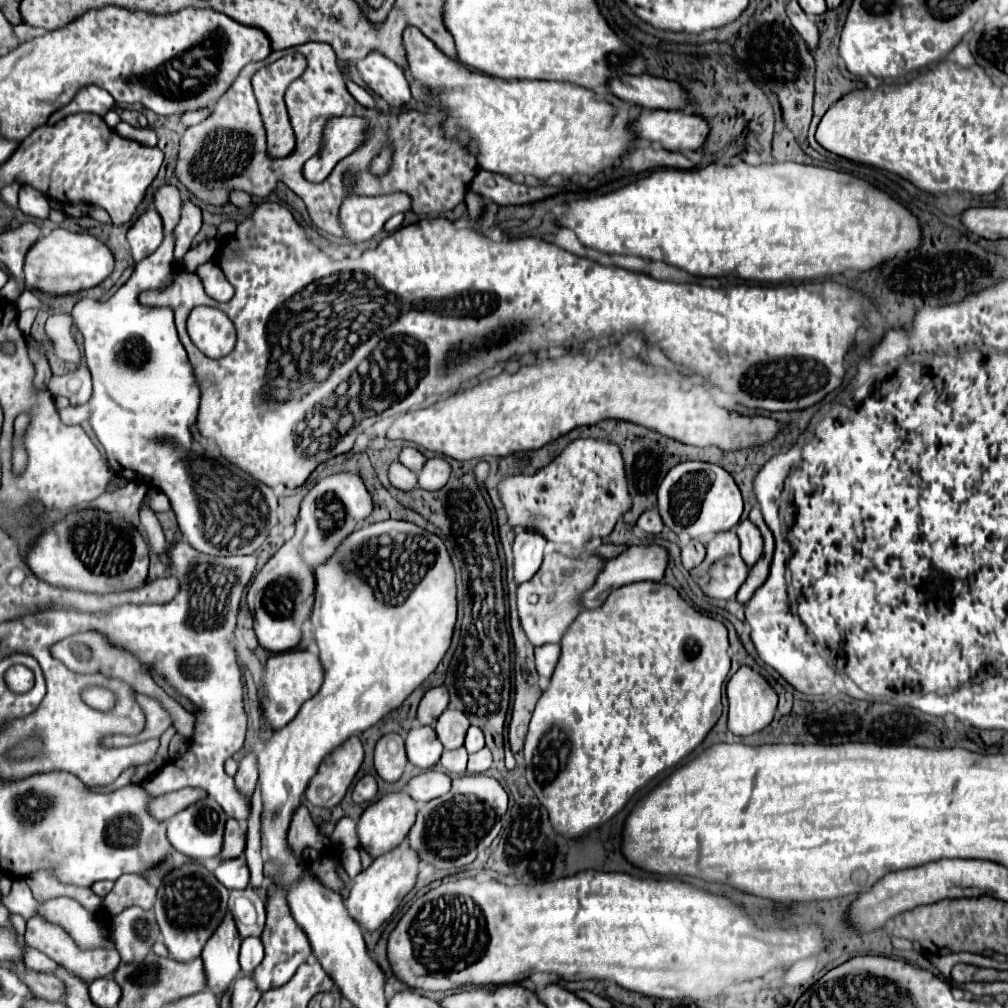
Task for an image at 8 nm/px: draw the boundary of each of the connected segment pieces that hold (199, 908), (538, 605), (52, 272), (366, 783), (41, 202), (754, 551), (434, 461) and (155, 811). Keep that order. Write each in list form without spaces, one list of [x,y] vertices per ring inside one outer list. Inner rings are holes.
[[[190,860],[184,862],[162,878],[162,884],[156,894],[154,914],[164,936],[164,944],[174,960],[190,962],[200,956],[206,940],[214,934],[218,924],[226,914],[228,890],[216,880],[212,870],[200,862]]]
[[[552,552],[544,556],[542,566],[532,576],[532,580],[518,586],[520,622],[526,636],[530,638],[534,646],[562,640],[564,632],[568,630],[568,626],[574,622],[574,618],[580,612],[580,608],[576,608],[576,596],[580,596],[580,592],[586,592],[586,588],[592,588],[604,564],[606,560],[602,556],[588,556],[588,560],[584,560],[584,558],[572,558],[560,552]],[[532,596],[536,598],[532,600]]]
[[[56,228],[48,236],[36,240],[36,244],[32,244],[32,248],[26,252],[24,260],[26,284],[54,294],[68,294],[96,286],[112,272],[112,268],[114,256],[100,240],[90,234],[72,234],[64,228]]]
[[[366,774],[356,782],[352,798],[354,798],[354,802],[372,802],[376,798],[376,792],[378,792],[378,788],[376,788],[374,776]]]
[[[22,186],[20,188],[18,204],[20,204],[20,210],[26,212],[26,214],[30,214],[30,216],[48,218],[48,212],[50,212],[48,200],[46,200],[46,196],[40,190],[36,190],[32,186]]]
[[[742,520],[738,524],[736,532],[738,532],[738,538],[740,538],[740,554],[742,554],[744,562],[748,566],[756,564],[756,560],[760,558],[762,548],[764,548],[764,540],[762,540],[760,530],[750,520]]]
[[[434,456],[426,462],[422,472],[418,474],[418,486],[424,490],[440,490],[448,482],[450,472],[452,472],[450,464],[444,458]]]
[[[182,788],[178,792],[170,792],[164,796],[158,796],[156,800],[150,802],[150,812],[158,820],[168,820],[176,812],[188,808],[188,804],[194,804],[196,800],[206,798],[208,792],[202,788]]]

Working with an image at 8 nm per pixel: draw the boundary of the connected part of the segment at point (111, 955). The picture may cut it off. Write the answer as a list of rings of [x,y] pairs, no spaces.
[[[32,918],[28,920],[26,924],[26,944],[44,952],[48,958],[52,958],[58,966],[62,966],[64,970],[72,972],[74,976],[80,976],[80,980],[86,980],[86,984],[90,984],[92,980],[98,980],[98,978],[104,978],[104,976],[110,976],[118,964],[120,964],[120,954],[116,950],[80,950],[74,940],[60,928],[60,926],[54,926],[54,924],[48,924],[44,922],[42,918]]]

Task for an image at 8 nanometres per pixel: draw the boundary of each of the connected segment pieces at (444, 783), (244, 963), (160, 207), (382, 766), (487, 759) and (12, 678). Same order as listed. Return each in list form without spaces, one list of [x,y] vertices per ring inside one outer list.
[[[428,770],[424,774],[418,774],[410,780],[406,792],[420,804],[426,804],[442,794],[446,794],[452,786],[452,778],[438,770]]]
[[[244,938],[242,948],[240,948],[240,968],[244,974],[252,974],[254,968],[262,962],[264,958],[264,946],[260,938]]]
[[[160,186],[154,192],[154,208],[158,210],[158,214],[162,216],[164,222],[164,234],[170,234],[178,220],[180,220],[180,208],[182,208],[182,198],[176,186]]]
[[[400,734],[382,736],[374,752],[374,768],[378,776],[386,782],[396,782],[402,776],[406,764],[408,758],[404,750],[404,738]]]
[[[484,746],[480,752],[474,752],[470,754],[470,760],[468,760],[468,774],[482,774],[486,772],[488,768],[492,766],[492,752]]]
[[[14,665],[7,670],[5,680],[13,692],[24,693],[33,687],[34,674],[23,665]]]

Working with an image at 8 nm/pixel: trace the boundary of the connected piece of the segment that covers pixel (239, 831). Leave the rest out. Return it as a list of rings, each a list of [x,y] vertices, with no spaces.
[[[230,818],[224,832],[224,846],[218,858],[236,858],[244,852],[244,846],[246,846],[246,826]]]

